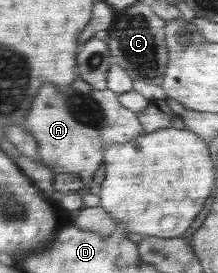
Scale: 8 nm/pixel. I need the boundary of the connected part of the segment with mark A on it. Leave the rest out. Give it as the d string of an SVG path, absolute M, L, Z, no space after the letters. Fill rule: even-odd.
M81 77L67 88L57 90L55 84L45 82L33 98L31 110L22 126L34 136L39 161L50 166L54 174L76 173L85 186L89 186L94 173L104 160L103 151L113 144L126 144L145 132L137 113L123 106L117 93L109 89L96 89Z

